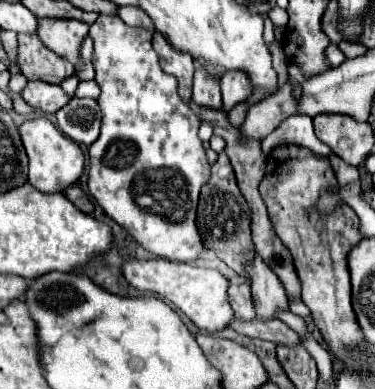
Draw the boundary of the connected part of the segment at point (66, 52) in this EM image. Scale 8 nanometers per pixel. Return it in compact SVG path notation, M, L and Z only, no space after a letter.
M38 20L38 38L46 48L50 48L60 58L74 64L76 76L81 81L94 80L95 71L92 62L82 62L80 46L88 36L89 25L74 20Z

